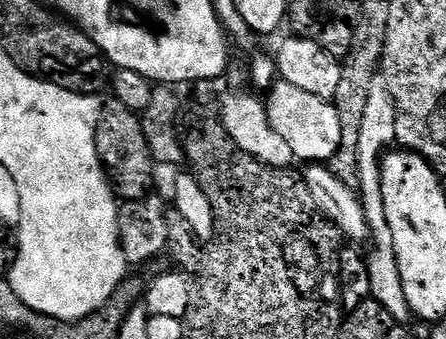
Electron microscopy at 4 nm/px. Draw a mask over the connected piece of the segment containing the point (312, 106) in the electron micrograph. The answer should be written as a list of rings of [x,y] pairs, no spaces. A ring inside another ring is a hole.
[[[278,80],[268,90],[265,101],[267,119],[271,119],[271,127],[291,143],[294,158],[301,163],[328,163],[339,151],[339,115],[332,101],[325,101],[319,95],[311,95],[307,91],[295,87],[295,83]]]

